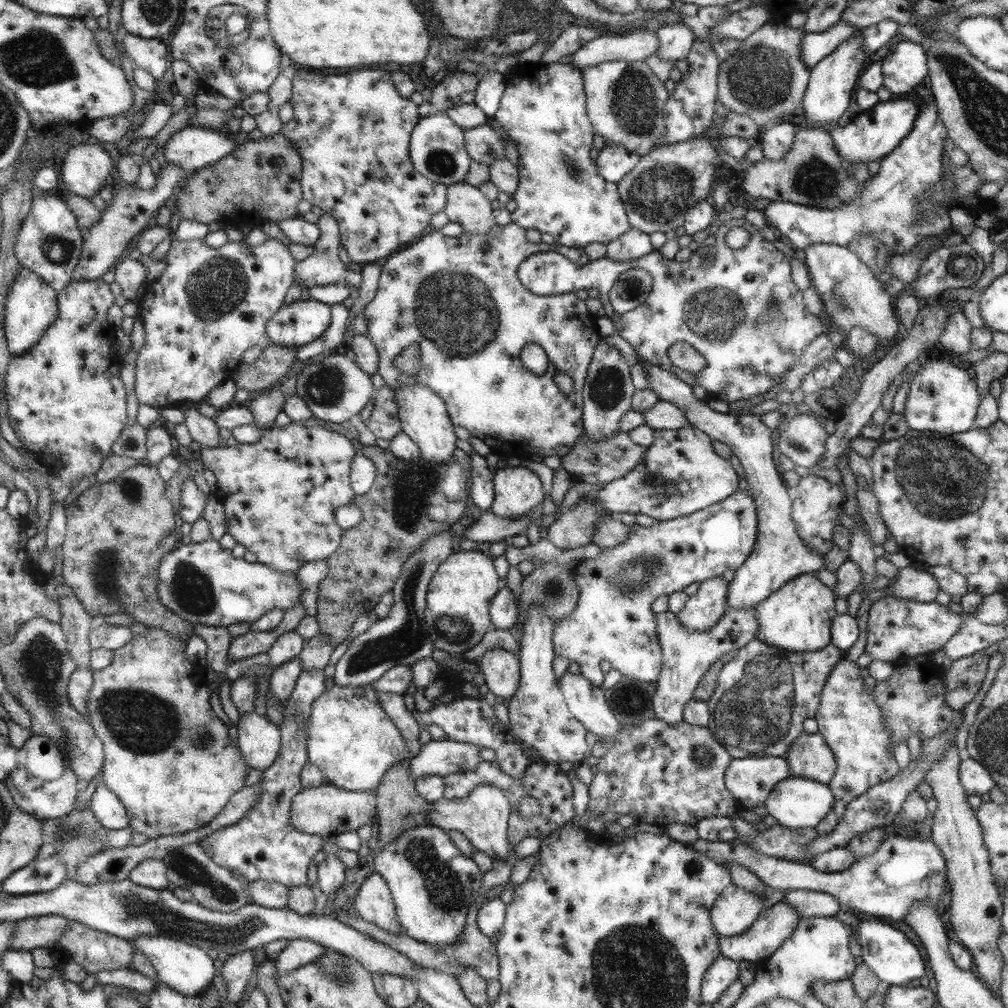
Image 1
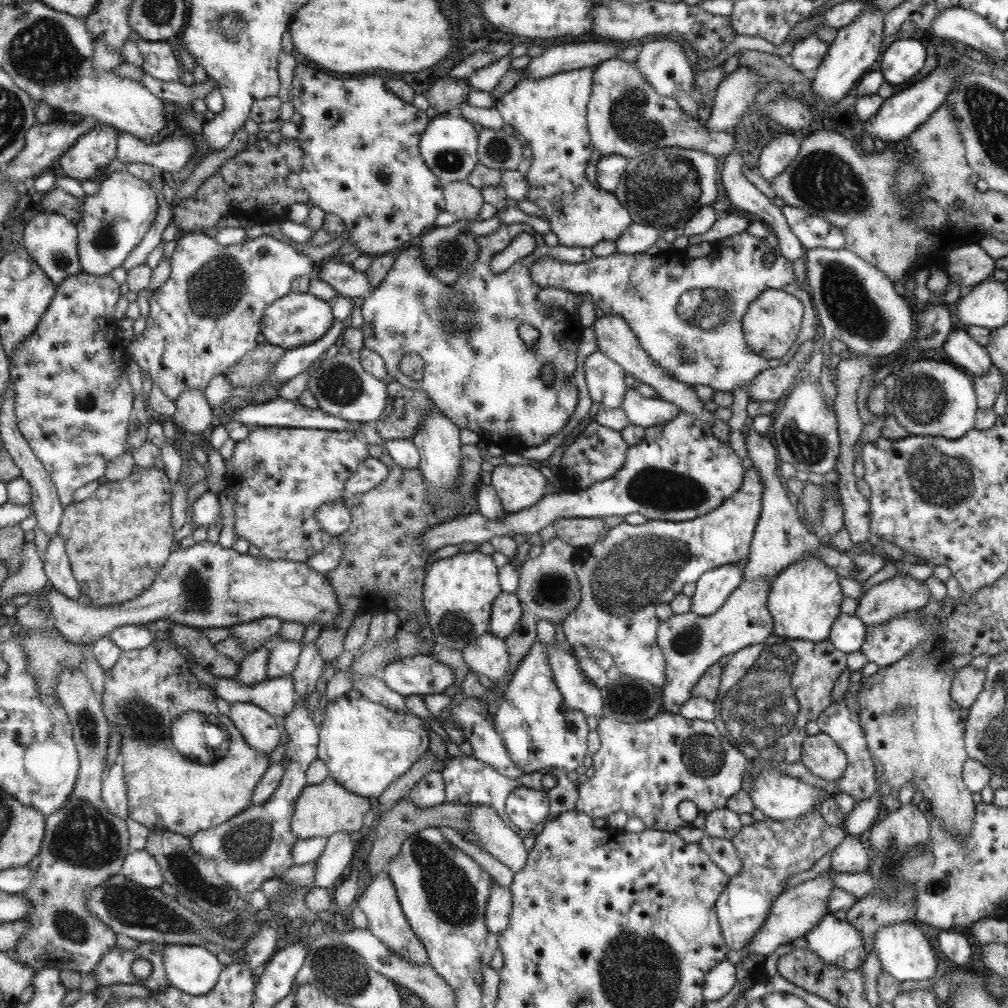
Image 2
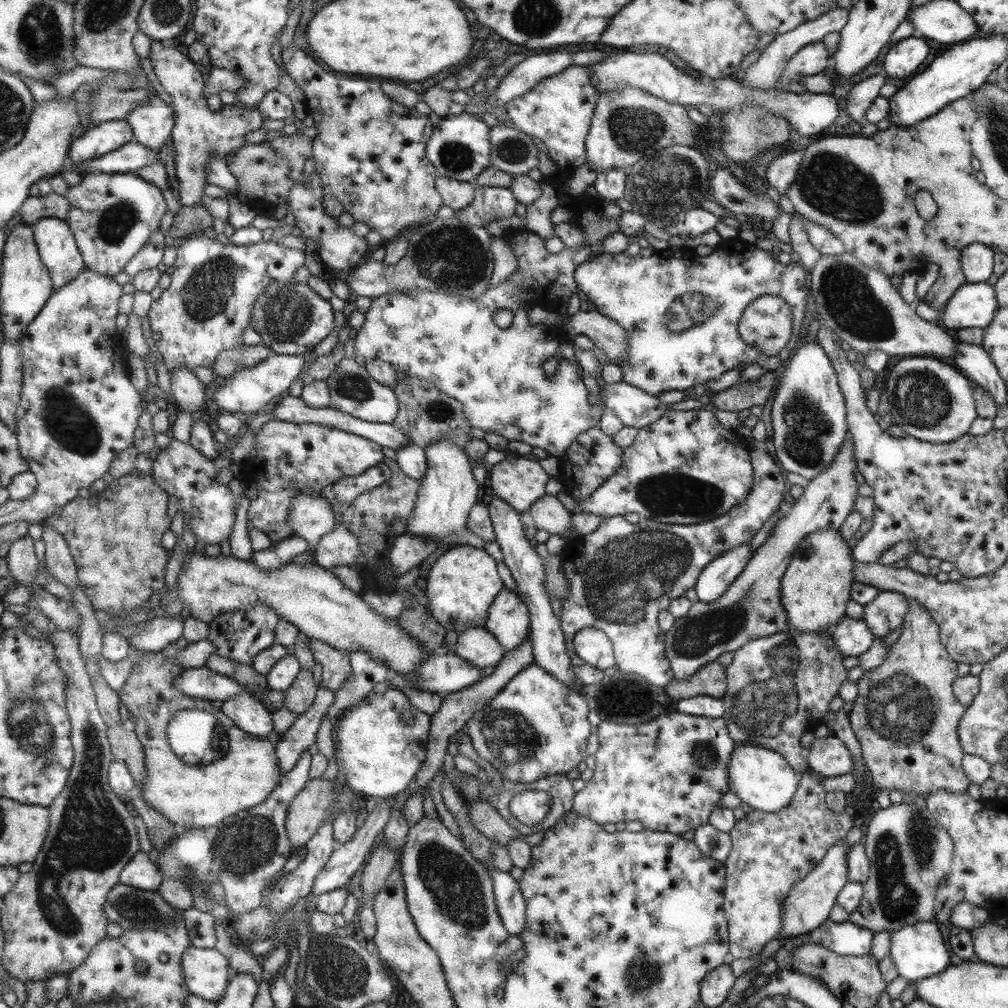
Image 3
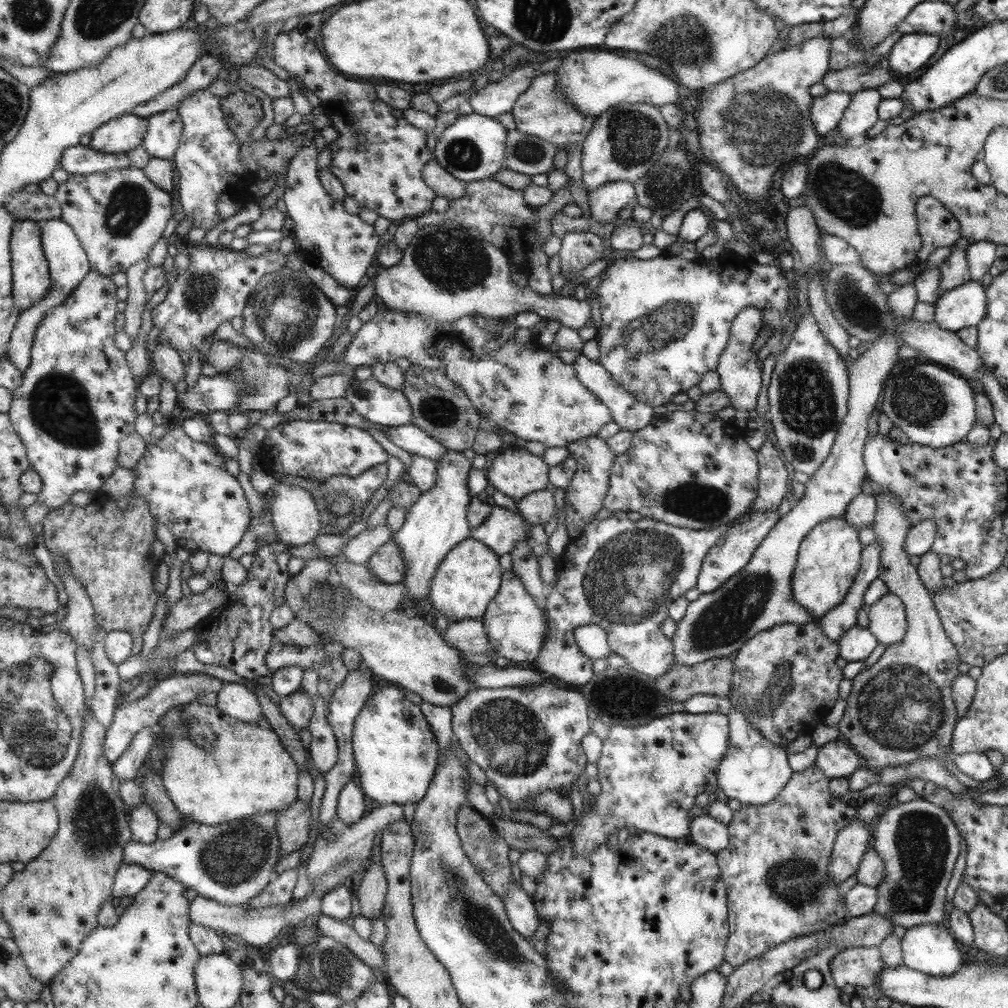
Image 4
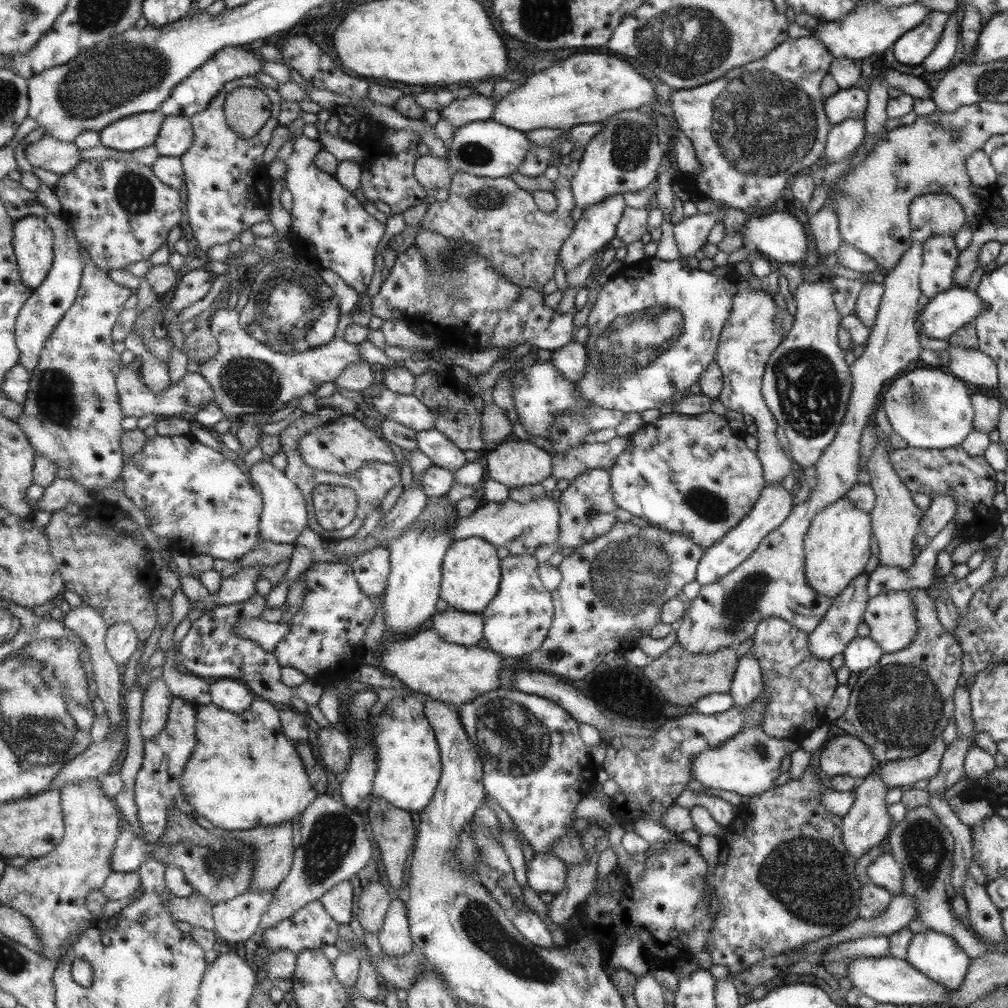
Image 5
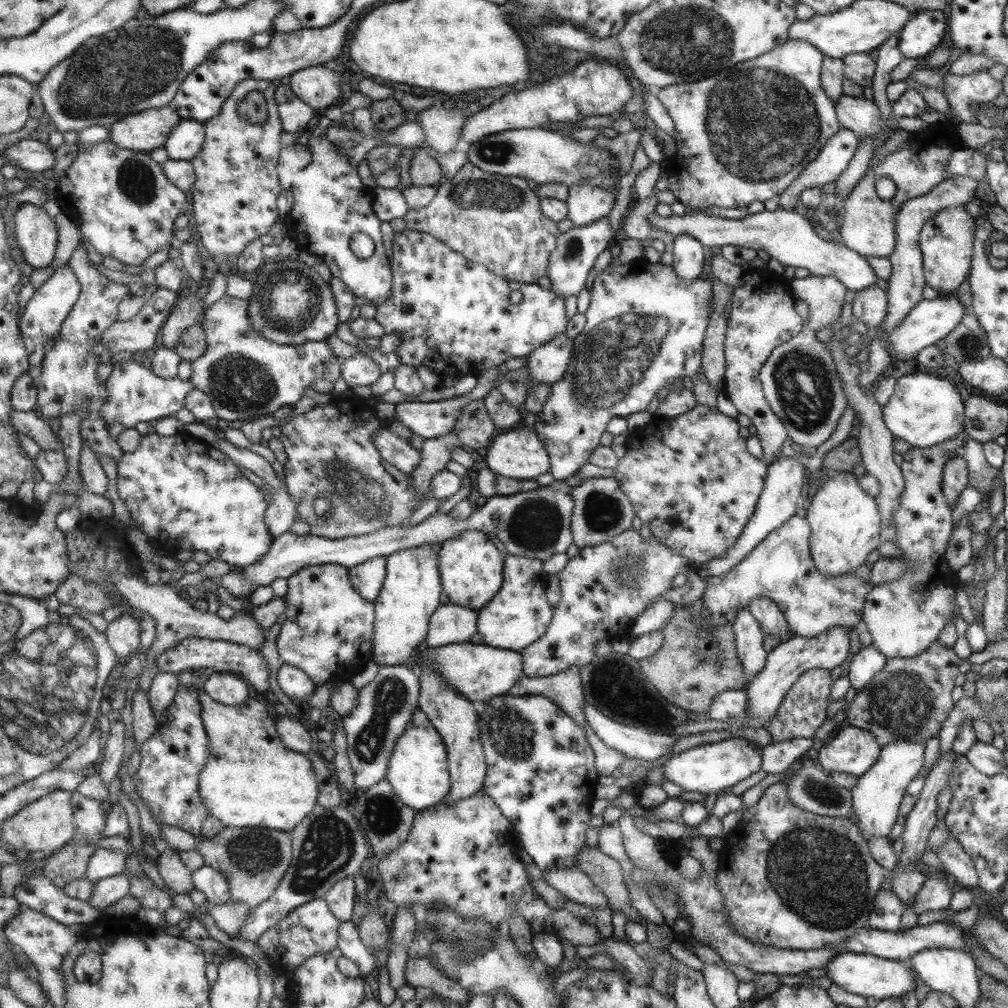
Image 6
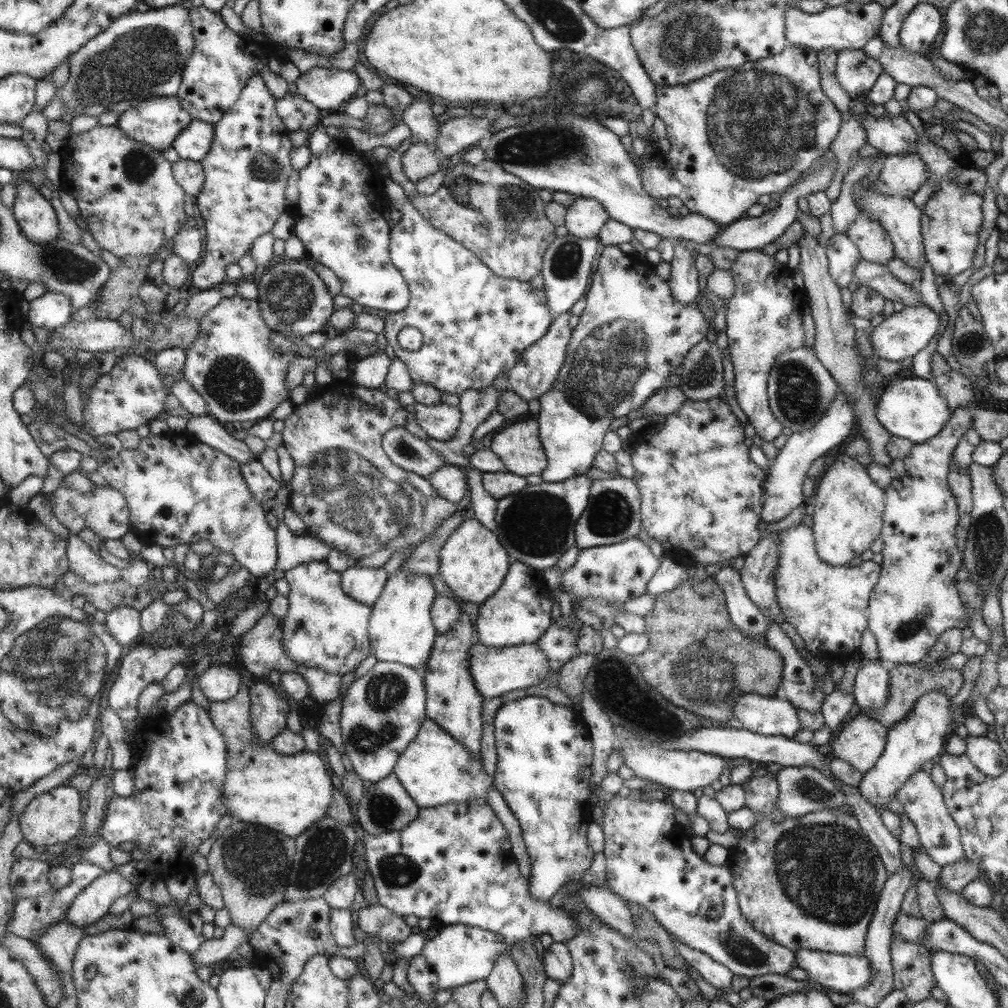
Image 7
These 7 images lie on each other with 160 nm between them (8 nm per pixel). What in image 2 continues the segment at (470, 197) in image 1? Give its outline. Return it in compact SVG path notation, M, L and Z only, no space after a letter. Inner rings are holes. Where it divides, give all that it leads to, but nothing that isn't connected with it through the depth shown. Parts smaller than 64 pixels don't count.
M465 181L444 182L442 193L446 199L446 211L456 221L473 221L483 204L479 189Z

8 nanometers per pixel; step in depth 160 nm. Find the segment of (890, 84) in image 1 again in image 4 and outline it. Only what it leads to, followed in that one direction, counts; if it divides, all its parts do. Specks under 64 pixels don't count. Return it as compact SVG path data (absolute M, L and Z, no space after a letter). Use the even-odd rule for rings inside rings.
M929 32L904 34L888 51L888 70L898 77L917 70L937 50L939 37Z

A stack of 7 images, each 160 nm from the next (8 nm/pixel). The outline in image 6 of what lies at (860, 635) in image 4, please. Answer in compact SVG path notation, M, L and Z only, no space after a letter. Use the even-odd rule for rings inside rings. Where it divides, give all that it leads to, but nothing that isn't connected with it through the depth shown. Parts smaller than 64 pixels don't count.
M862 646L849 662L847 678L850 686L858 691L875 673L885 666L885 656L872 646Z

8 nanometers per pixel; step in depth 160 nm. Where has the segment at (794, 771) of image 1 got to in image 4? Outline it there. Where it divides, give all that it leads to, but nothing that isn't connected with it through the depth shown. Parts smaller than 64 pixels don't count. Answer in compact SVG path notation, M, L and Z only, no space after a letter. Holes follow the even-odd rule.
M836 740L818 748L814 764L830 779L848 777L860 767L854 749Z

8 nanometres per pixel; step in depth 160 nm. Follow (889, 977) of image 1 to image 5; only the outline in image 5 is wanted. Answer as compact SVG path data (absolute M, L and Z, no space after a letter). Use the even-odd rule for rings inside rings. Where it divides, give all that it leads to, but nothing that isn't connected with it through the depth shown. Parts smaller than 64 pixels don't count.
M923 929L911 935L904 959L937 984L955 990L966 975L970 958L950 936Z

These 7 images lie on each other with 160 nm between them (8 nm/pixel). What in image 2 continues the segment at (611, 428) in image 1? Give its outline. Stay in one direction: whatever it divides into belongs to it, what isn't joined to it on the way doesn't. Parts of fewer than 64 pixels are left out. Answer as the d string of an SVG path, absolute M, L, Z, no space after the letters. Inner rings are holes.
M599 350L586 356L582 368L591 402L599 402L600 410L619 407L627 391L623 381L626 375L624 370Z

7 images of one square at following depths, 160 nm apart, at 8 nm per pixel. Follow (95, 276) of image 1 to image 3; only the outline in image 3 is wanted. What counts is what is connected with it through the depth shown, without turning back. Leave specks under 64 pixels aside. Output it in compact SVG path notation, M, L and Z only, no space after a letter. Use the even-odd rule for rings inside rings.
M88 173L83 175L81 184L68 188L65 196L72 207L66 221L89 269L112 277L125 272L126 264L161 226L167 212L161 190L135 173Z

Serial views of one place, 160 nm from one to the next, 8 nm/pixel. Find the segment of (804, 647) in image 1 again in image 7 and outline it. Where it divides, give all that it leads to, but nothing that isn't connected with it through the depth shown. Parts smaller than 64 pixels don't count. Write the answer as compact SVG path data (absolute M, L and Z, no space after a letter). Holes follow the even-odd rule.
M839 455L814 486L812 535L818 556L826 565L845 566L879 536L882 530L883 491L877 488L855 459Z

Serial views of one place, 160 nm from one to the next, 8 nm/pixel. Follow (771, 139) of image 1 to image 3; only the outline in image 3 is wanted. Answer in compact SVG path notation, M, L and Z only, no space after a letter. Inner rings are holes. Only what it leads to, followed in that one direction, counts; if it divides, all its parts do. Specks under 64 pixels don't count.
M785 152L781 156L771 161L771 164L767 164L765 168L765 180L767 185L775 188L779 195L783 195L787 186L795 180L795 172L799 168L800 152Z

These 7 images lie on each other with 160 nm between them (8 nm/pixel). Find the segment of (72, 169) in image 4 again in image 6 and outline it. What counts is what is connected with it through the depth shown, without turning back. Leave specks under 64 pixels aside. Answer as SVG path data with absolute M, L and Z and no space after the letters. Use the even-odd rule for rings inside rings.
M23 139L16 144L7 146L1 151L2 156L25 172L43 173L47 170L54 171L57 166L57 156L53 148L47 143L35 139Z

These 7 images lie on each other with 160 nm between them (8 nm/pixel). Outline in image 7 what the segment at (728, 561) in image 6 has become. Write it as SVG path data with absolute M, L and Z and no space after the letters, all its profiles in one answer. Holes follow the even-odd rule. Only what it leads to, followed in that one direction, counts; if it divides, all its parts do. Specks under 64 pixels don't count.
M838 393L830 407L827 408L827 412L813 428L803 432L793 432L786 437L786 443L778 450L775 458L771 460L772 463L765 470L766 480L762 483L764 495L759 522L761 528L785 518L793 508L803 504L801 484L811 463L829 452L833 446L837 446L851 432L854 421L853 404L850 404L847 394Z

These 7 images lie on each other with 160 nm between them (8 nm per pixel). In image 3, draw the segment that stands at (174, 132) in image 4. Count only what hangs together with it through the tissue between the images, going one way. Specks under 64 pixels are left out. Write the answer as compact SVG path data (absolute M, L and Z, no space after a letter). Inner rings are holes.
M155 95L145 100L139 108L127 114L125 119L134 130L134 141L159 153L159 149L172 138L176 128L176 113L172 105Z

